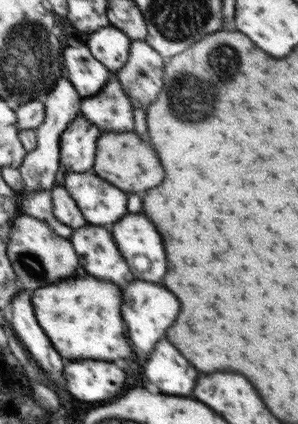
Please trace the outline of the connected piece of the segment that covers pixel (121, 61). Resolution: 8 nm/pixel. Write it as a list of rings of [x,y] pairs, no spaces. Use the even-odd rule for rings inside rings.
[[[113,24],[95,32],[89,40],[94,55],[115,73],[129,62],[132,44],[133,38]]]

